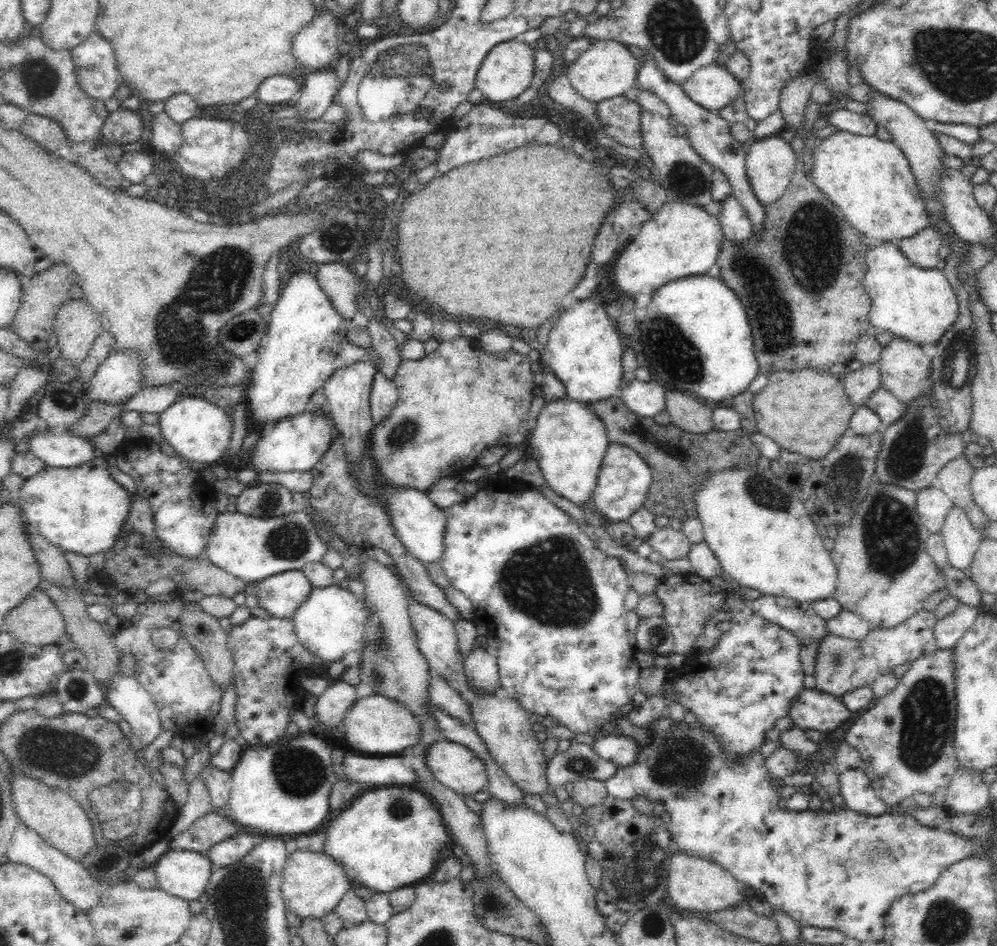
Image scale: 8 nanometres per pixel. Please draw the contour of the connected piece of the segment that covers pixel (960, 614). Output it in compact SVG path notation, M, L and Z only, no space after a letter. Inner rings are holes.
M961 604L954 612L938 620L933 630L937 648L942 650L953 648L962 638L962 635L972 628L976 617L980 613L981 610L979 608Z

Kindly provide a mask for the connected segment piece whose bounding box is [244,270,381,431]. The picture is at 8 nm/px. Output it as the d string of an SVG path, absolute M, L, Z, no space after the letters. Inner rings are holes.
M302 270L290 276L267 316L266 332L260 340L257 354L250 360L250 377L246 382L244 399L249 413L249 422L253 424L253 428L265 431L283 418L312 411L313 406L310 402L312 393L321 389L335 370L358 361L370 361L379 370L381 358L377 351L373 347L356 346L347 338L347 330L352 325L350 321L334 308L333 302L322 290L318 279L310 272Z

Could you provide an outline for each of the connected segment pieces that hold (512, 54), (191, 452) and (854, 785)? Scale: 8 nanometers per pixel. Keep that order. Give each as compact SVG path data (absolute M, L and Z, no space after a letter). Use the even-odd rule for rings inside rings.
M521 38L502 42L486 54L478 68L475 88L483 93L484 101L506 102L522 98L527 93L533 74L533 50Z
M181 395L159 414L157 424L162 438L172 446L176 455L186 461L212 464L222 462L227 456L232 438L232 421L224 409L202 397Z
M848 769L839 775L839 793L850 810L878 816L887 812L886 803L877 797L864 769Z

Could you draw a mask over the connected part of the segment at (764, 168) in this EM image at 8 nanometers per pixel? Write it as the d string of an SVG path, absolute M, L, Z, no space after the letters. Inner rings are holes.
M778 134L768 136L760 140L751 140L747 144L745 158L746 177L750 181L750 187L754 196L765 208L776 202L786 192L794 172L796 172L796 156L790 143L785 142Z

